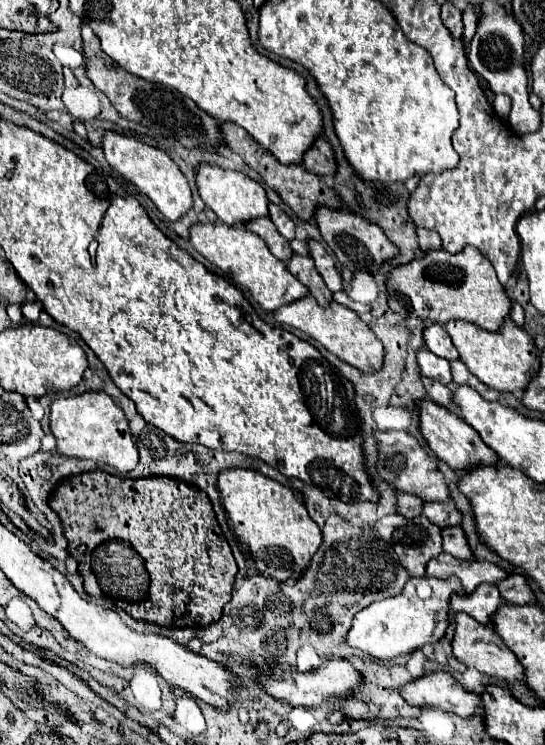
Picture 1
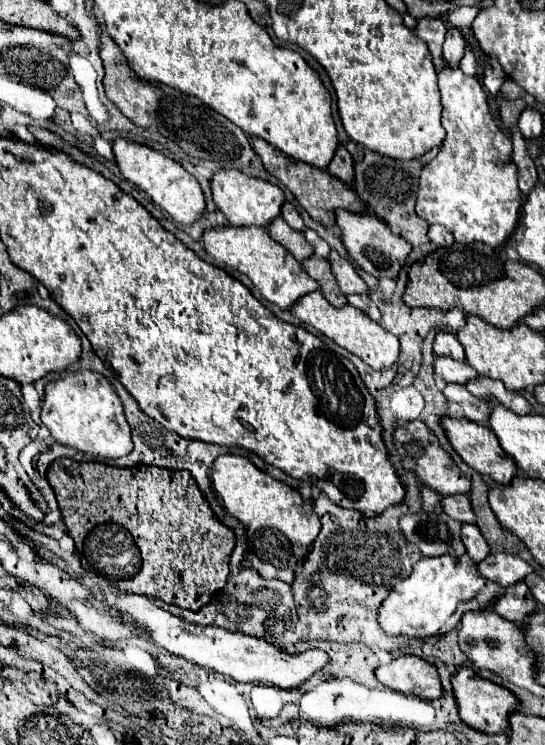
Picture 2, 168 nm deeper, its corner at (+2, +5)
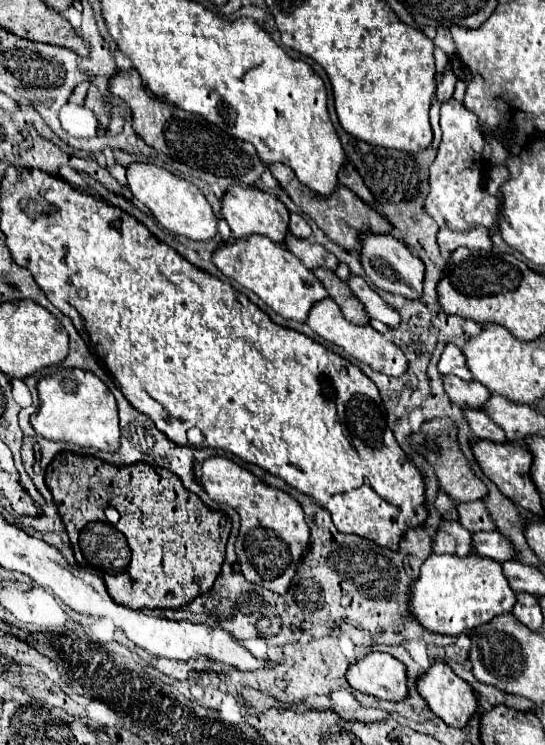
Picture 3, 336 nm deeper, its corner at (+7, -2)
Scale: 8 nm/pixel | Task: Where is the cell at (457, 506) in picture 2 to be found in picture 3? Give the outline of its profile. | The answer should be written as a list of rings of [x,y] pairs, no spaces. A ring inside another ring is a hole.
[[[482,500],[476,502],[466,502],[458,506],[460,514],[460,524],[468,528],[470,532],[480,532],[480,530],[496,530],[496,524],[492,516],[486,510],[486,504]]]

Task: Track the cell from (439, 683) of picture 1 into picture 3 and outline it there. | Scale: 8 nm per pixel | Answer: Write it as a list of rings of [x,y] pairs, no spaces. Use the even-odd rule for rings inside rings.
[[[372,652],[356,660],[346,670],[348,684],[380,700],[404,700],[406,698],[406,668],[400,660],[384,652]]]

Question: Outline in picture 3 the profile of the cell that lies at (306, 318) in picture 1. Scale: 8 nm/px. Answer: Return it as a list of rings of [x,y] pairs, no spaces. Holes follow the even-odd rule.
[[[326,298],[322,302],[318,302],[314,306],[314,310],[310,312],[306,324],[324,340],[340,346],[342,350],[346,350],[350,356],[354,356],[356,360],[368,364],[372,370],[378,370],[382,374],[388,374],[388,376],[400,376],[406,372],[408,368],[408,360],[404,356],[404,352],[384,334],[376,332],[374,328],[370,326],[358,326],[358,324],[352,324],[344,318],[344,314],[340,312],[338,304],[332,300],[332,298]]]

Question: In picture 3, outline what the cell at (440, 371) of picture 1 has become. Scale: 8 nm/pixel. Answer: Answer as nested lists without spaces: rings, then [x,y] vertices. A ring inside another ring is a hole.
[[[444,376],[444,388],[446,388],[450,400],[454,404],[458,404],[460,408],[468,406],[468,408],[482,410],[484,402],[492,396],[490,390],[486,390],[480,382],[476,382],[476,380],[464,382],[456,376]]]

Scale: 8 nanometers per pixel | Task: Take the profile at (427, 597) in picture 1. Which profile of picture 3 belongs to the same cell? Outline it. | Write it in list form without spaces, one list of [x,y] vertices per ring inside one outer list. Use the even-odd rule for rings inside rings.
[[[476,552],[460,558],[460,556],[436,556],[432,554],[424,564],[420,578],[412,584],[412,598],[410,598],[410,610],[416,616],[416,620],[430,632],[436,634],[448,634],[448,636],[458,636],[466,630],[478,628],[486,622],[490,622],[498,614],[506,614],[512,610],[512,594],[514,594],[514,604],[516,604],[516,592],[512,592],[504,572],[502,564],[480,556]]]

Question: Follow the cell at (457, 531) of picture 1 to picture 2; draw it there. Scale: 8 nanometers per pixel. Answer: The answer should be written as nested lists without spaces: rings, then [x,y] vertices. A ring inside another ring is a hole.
[[[463,523],[461,527],[463,527],[463,529],[461,529],[463,545],[467,547],[469,557],[471,557],[473,561],[477,561],[477,563],[479,563],[481,559],[485,559],[485,557],[489,555],[489,547],[487,547],[487,543],[485,543],[483,535],[479,533],[477,525],[473,525],[473,523]]]

